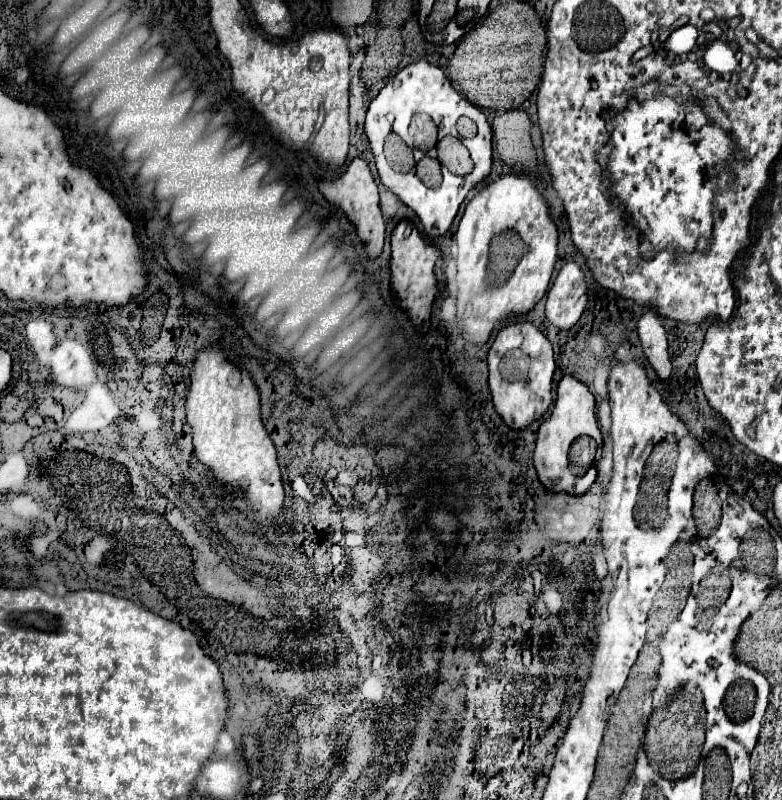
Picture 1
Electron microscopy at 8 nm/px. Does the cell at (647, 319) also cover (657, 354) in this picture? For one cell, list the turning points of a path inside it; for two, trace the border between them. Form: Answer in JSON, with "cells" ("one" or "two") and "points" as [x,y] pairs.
{"cells":"one","points":[[657,352]]}

